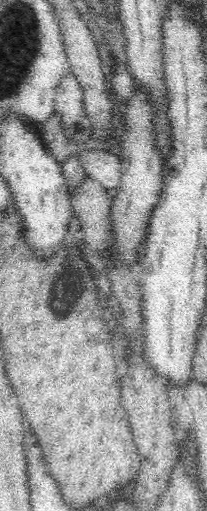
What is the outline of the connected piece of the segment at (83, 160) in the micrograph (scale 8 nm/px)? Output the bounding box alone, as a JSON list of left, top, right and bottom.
[76,149,121,192]

